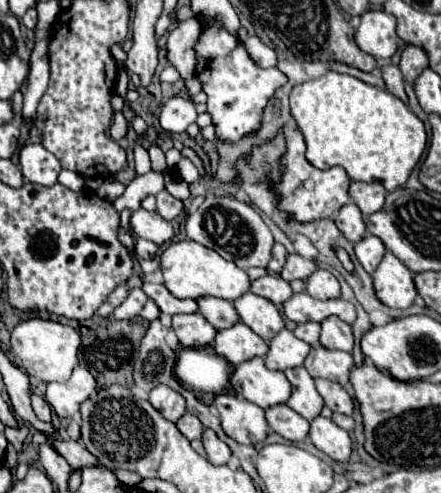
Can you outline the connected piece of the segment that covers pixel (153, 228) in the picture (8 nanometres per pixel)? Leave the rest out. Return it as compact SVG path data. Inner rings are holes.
M144 208L132 212L130 226L138 238L146 238L156 244L166 244L174 238L174 230L170 222L164 220L158 212L148 212Z

